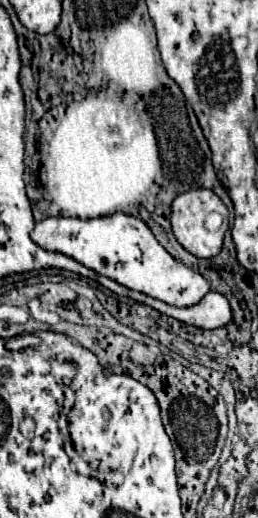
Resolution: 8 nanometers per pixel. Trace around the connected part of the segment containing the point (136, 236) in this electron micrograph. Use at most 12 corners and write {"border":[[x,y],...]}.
{"border":[[122,211],[46,217],[32,241],[176,307],[208,281]]}

